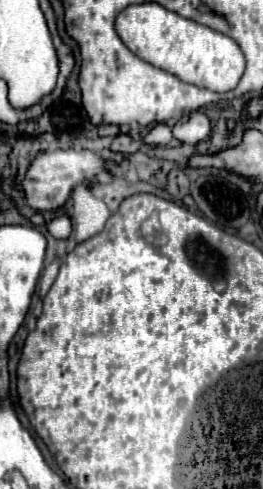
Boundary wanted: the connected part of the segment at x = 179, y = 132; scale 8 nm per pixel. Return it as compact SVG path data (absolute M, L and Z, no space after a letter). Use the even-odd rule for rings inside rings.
M192 112L172 124L172 134L184 144L198 144L212 134L212 122L204 112Z

